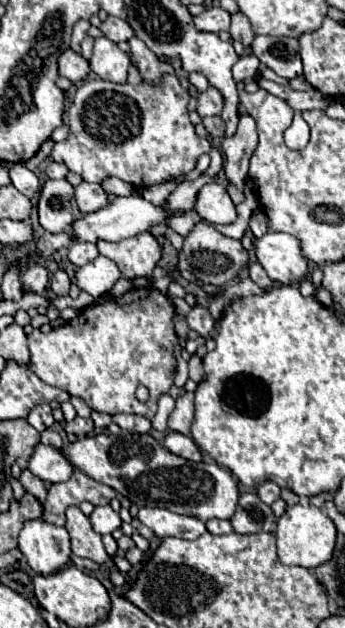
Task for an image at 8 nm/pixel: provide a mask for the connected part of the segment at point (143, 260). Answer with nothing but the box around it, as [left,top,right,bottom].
[99,232,161,280]

